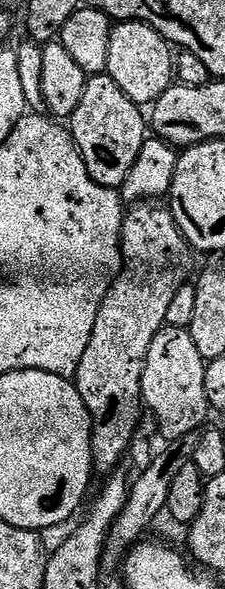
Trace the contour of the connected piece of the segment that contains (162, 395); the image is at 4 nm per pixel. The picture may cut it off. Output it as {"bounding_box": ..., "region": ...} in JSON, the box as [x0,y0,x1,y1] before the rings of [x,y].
{"bounding_box":[141,327,209,440],"region":[[[162,327],[157,337],[153,337],[153,345],[149,347],[149,357],[145,361],[141,389],[146,410],[155,414],[164,440],[186,439],[194,436],[204,426],[202,423],[206,421],[207,415],[209,416],[205,397],[207,364],[208,360],[201,357],[188,328]]]}

